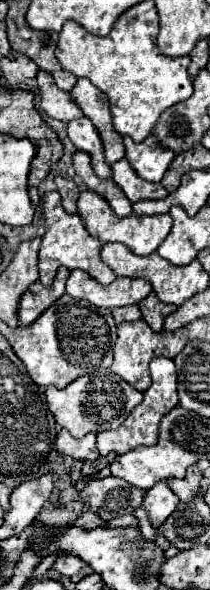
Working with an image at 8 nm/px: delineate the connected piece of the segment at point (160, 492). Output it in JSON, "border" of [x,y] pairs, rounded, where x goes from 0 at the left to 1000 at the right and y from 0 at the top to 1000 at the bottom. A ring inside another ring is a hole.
{"border":[[[748,817],[719,831],[690,834],[690,847],[681,847],[681,861],[710,868],[719,888],[738,895],[738,922],[767,925],[776,932],[795,932],[810,919],[757,905],[757,892],[805,878],[805,871],[843,861],[852,844],[824,837],[824,831],[795,824],[795,817]]]}

